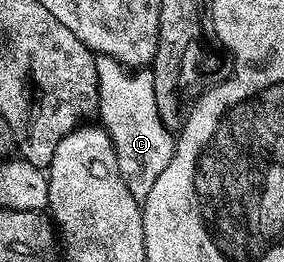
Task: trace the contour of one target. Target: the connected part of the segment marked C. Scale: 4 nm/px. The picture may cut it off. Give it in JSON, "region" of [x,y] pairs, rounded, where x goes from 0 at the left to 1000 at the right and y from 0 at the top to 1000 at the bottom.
{"region":[[[356,210],[342,218],[342,344],[349,462],[398,534],[419,668],[433,668],[447,729],[461,729],[486,775],[504,775],[518,744],[532,744],[546,683],[574,668],[574,637],[602,622],[616,550],[613,519],[560,454],[535,275],[511,256],[472,271],[451,248],[423,248],[405,225]]]}

